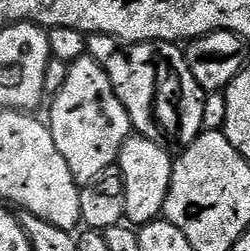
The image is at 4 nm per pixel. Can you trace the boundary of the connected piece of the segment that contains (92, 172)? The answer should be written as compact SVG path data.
M86 55L72 62L69 65L63 87L59 87L59 91L52 94L51 101L53 101L53 106L49 109L47 124L55 139L55 147L59 147L59 155L63 155L67 167L71 167L71 175L77 184L83 186L91 179L103 175L103 171L114 168L117 165L117 156L121 153L123 143L131 135L131 126L123 103L119 103L119 95L115 95L111 87L111 79L107 79L107 71L99 67L97 60Z

